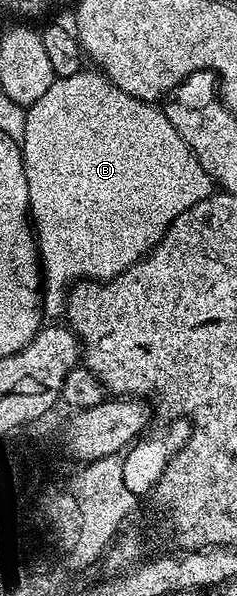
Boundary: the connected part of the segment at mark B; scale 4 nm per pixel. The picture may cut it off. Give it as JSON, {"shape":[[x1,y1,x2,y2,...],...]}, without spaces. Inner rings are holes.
{"shape":[[83,69,71,77,54,78,51,89,47,89,47,93,39,97,39,101,35,101,27,108,26,128,23,129,23,139,19,142,27,177,31,226,35,232,37,253,43,268,43,311,46,316,64,316,67,292,78,281,114,279,117,275,122,275,131,265,144,259,167,233,175,217,191,209,191,205,203,201,215,187,203,165,197,162,193,150,185,144,183,137,179,137,175,125,171,125,171,121,160,106,144,103,141,99,131,97,131,93,123,93,123,89,119,89,119,85,115,85,111,79,101,74,100,70,92,70]]}

